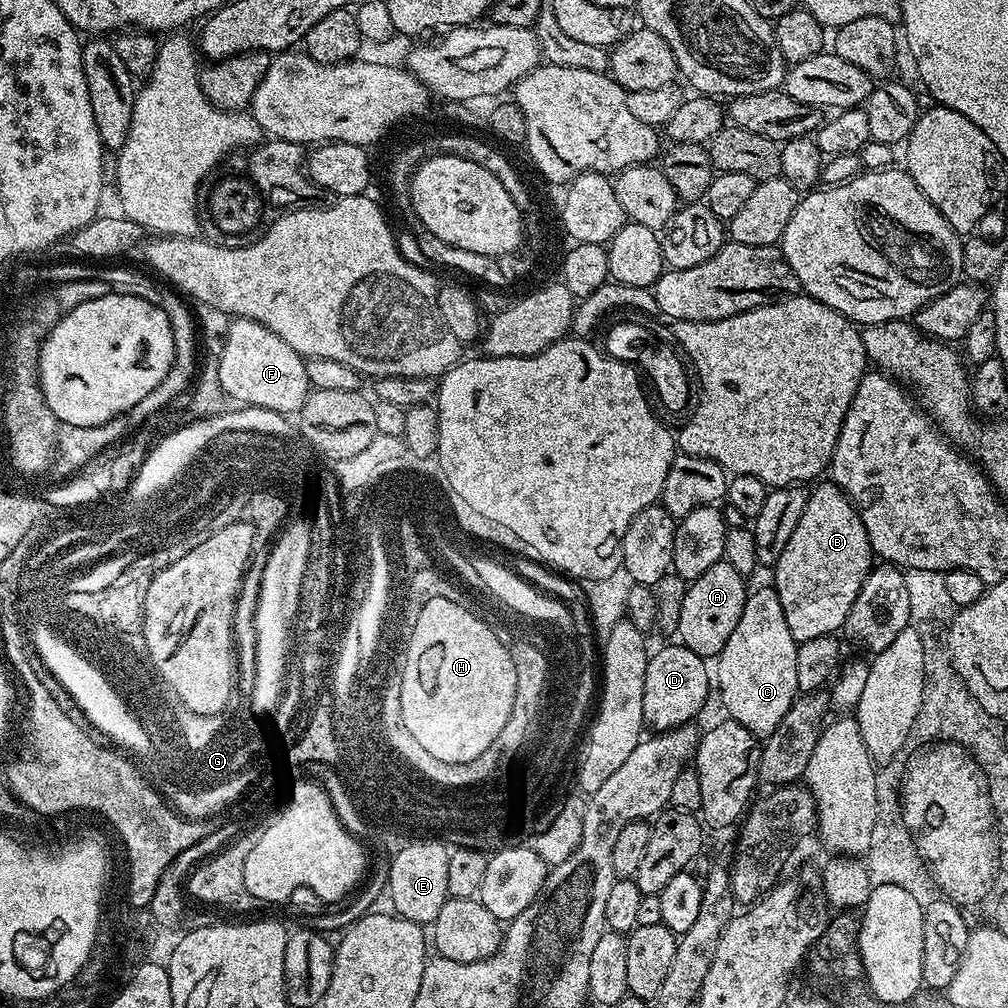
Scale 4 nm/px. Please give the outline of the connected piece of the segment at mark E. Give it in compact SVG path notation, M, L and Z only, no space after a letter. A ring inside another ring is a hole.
M416 845L408 851L392 856L388 872L386 871L386 896L392 899L391 911L403 920L409 920L418 925L433 924L438 918L438 910L450 899L446 886L446 862L449 847L437 848L429 845L427 848Z

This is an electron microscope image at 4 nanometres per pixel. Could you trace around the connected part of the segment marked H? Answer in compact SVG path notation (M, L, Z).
M444 597L434 598L433 601L427 602L417 616L417 622L414 625L413 633L410 634L405 650L405 669L399 674L398 696L400 694L400 700L398 700L398 707L402 710L406 730L410 730L411 734L414 734L414 739L419 741L427 753L434 754L435 757L442 758L445 762L469 763L471 759L478 758L498 738L498 734L503 732L503 728L511 716L515 698L514 662L511 661L509 645L503 644L496 635L498 635L497 629L484 624L476 616L467 615L458 605Z

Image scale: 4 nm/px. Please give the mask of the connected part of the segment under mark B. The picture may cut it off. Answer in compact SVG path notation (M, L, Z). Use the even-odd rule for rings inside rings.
M831 482L819 484L815 485L816 489L813 487L809 491L806 510L802 510L802 518L798 518L798 526L794 526L794 534L790 534L786 550L782 550L774 565L774 587L782 602L782 610L786 613L786 626L790 626L790 634L794 634L798 642L839 633L862 584L874 567L870 538L866 534L866 526L862 526L862 518L855 504L838 485Z

